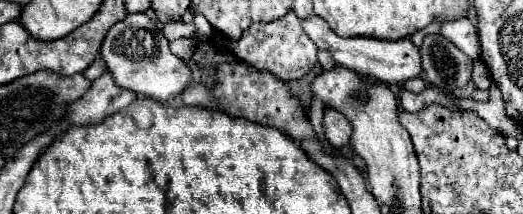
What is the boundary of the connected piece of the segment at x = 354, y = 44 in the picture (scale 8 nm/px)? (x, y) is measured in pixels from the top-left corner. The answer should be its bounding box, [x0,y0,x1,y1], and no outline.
[301,16,421,84]

